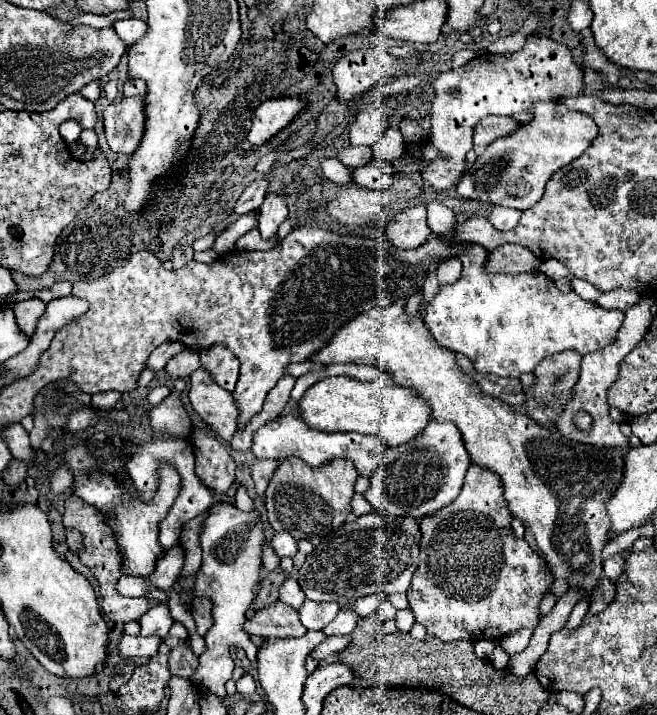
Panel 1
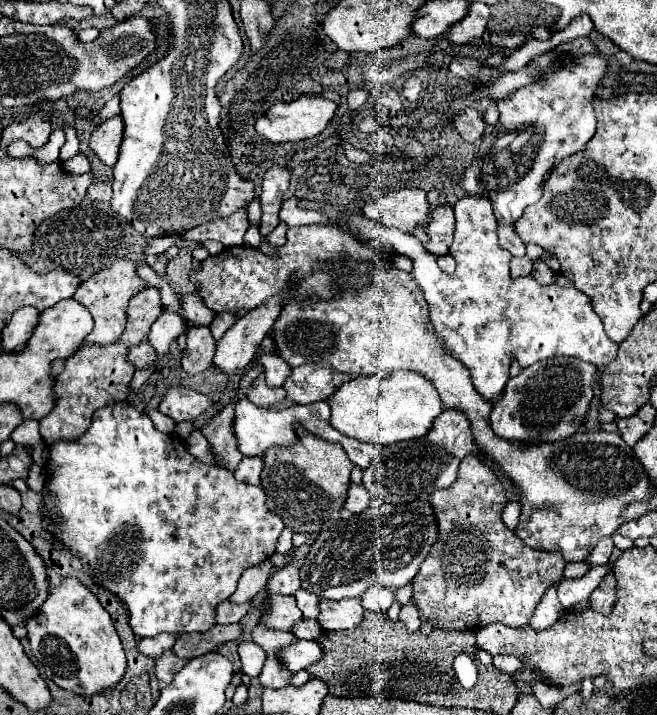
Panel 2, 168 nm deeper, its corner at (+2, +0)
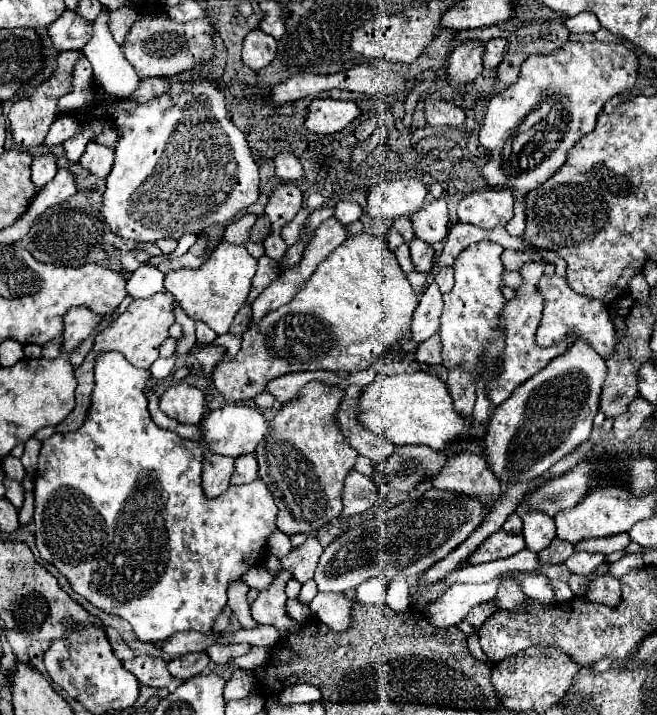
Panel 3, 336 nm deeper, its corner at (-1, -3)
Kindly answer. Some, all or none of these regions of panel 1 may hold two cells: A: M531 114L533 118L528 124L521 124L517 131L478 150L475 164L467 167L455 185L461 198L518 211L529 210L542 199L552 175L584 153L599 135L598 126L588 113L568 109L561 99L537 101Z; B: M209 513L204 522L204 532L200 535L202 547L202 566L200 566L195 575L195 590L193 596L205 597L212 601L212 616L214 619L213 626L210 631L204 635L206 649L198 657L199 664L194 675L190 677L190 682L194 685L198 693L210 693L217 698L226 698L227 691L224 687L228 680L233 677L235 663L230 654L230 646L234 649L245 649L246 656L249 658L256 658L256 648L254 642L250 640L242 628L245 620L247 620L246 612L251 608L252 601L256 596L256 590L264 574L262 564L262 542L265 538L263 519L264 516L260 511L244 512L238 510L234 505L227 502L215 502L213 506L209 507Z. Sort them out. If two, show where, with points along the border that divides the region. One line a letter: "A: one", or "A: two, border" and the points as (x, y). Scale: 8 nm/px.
A: one
B: one

